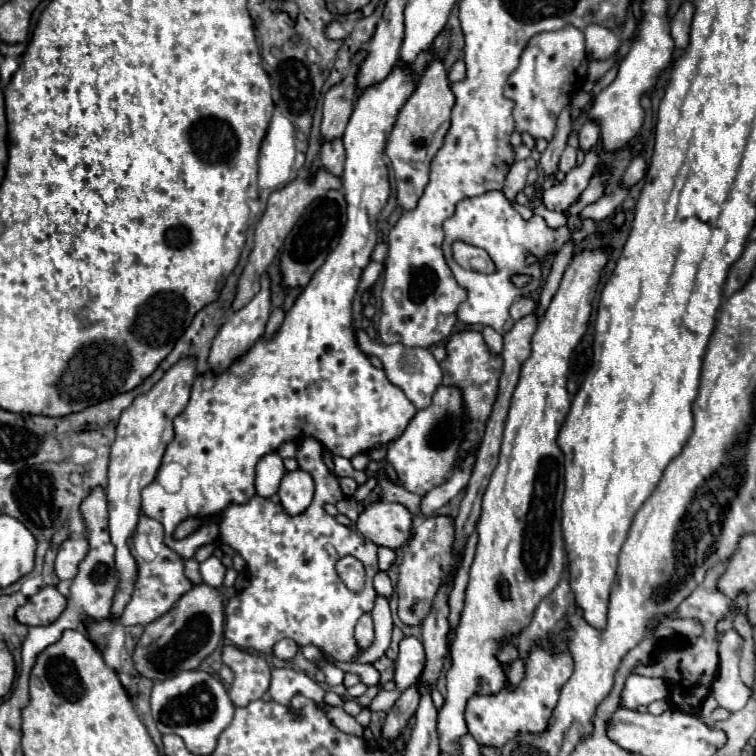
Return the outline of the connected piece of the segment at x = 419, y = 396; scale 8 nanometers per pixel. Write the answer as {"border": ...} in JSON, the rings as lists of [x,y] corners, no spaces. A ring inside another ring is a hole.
{"border":[[[362,329],[356,331],[356,340],[359,348],[365,354],[373,354],[383,362],[383,370],[385,370],[389,382],[399,386],[417,410],[427,408],[427,404],[431,404],[431,396],[433,396],[435,388],[441,384],[443,374],[441,374],[439,362],[433,358],[433,354],[427,348],[407,348],[403,344],[389,344],[387,346],[387,344],[372,341]]]}

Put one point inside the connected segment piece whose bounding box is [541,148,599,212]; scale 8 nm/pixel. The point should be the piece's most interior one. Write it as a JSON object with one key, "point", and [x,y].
{"point":[559,197]}

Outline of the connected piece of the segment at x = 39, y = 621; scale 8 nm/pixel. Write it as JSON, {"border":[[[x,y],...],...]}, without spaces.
{"border":[[[45,586],[17,610],[15,618],[25,626],[47,626],[61,616],[65,606],[67,598],[61,596],[55,586]]]}

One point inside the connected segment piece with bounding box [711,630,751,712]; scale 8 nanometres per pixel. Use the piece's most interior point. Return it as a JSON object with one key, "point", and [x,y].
{"point":[730,693]}

